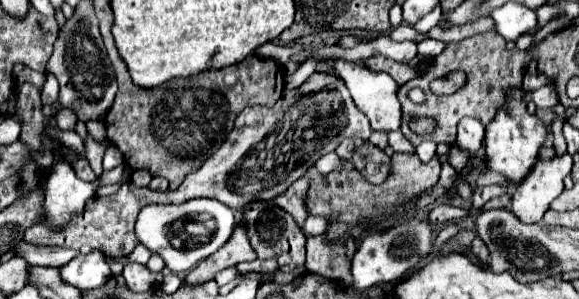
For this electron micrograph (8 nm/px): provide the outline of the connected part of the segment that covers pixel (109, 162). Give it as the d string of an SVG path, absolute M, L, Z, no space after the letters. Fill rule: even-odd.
M110 145L108 151L106 151L106 155L104 155L104 171L114 169L114 167L118 167L122 163L124 163L124 155L114 145Z

